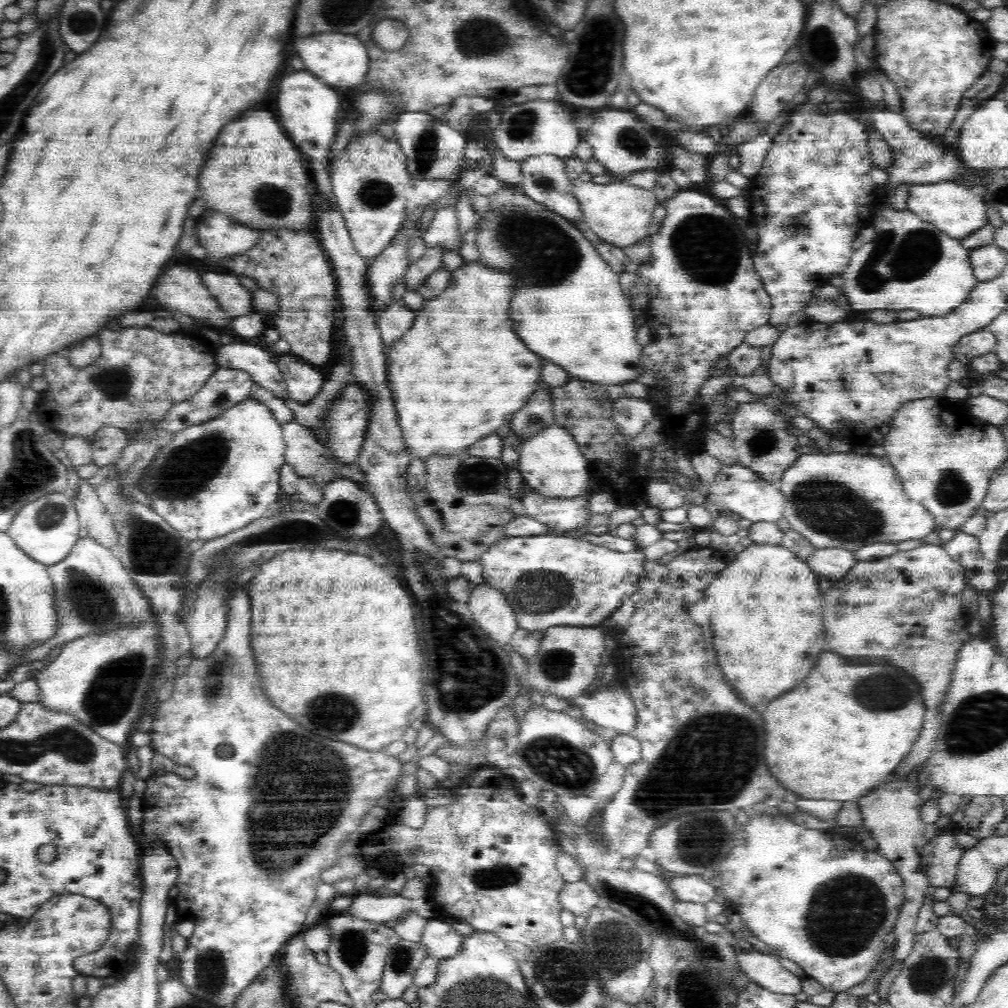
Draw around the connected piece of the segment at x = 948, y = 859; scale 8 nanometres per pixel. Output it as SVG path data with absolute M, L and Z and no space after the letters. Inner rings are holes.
M942 830L927 841L922 849L922 871L928 877L928 884L933 887L954 885L960 858L965 848L956 843L955 833Z

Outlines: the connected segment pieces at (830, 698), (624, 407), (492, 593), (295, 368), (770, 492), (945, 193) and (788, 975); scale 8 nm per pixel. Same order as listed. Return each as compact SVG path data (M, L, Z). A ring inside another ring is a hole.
M822 652L804 682L766 706L766 764L782 786L802 798L857 800L878 787L906 758L920 738L926 712L918 684L896 666L846 664L842 656Z
M616 394L612 420L616 423L618 431L626 437L634 438L642 432L644 426L652 420L656 413L648 399L632 398Z
M483 582L473 588L468 605L478 627L482 627L490 638L502 647L510 642L518 623L505 594Z
M290 352L274 357L284 377L290 399L307 403L319 393L325 380L324 371L302 361Z
M738 463L723 465L716 481L710 487L710 502L714 503L716 510L742 517L752 523L776 522L784 517L784 502L779 482L762 480L756 472Z
M936 181L935 183L914 183L909 185L909 195L906 199L907 209L918 214L924 221L944 231L950 238L963 239L975 230L988 223L986 206L982 195L984 188L968 187L956 181Z
M758 950L737 954L742 973L758 985L787 996L796 996L801 990L802 978L782 967L778 958L773 954L764 954Z

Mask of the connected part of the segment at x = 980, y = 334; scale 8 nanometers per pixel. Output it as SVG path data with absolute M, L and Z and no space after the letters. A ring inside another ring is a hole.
M988 330L979 331L963 336L952 348L953 358L964 363L966 369L969 368L969 362L977 356L992 353L996 346L996 338Z

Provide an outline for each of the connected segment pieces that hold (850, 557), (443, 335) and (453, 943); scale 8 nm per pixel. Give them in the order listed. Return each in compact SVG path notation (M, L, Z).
M838 547L815 549L806 559L822 578L841 578L857 563L854 551Z
M478 261L470 264L464 263L461 267L452 271L452 278L446 290L442 294L434 298L424 301L424 306L420 311L416 312L416 316L412 326L406 331L403 337L400 337L394 344L391 344L391 350L387 355L387 383L392 391L392 398L398 410L398 420L402 426L402 439L406 441L406 447L410 448L414 458L428 460L432 455L458 455L468 450L471 444L477 440L490 434L496 433L500 426L504 426L510 420L510 414L514 414L518 409L521 409L528 398L540 389L540 372L542 372L542 358L538 354L534 354L532 350L526 348L526 344L516 336L514 328L512 328L512 320L510 320L510 302L514 296L514 276L510 271L494 269L484 264L479 264Z
M437 917L428 919L421 943L428 953L440 960L457 956L464 947L465 937L461 936L448 920Z

